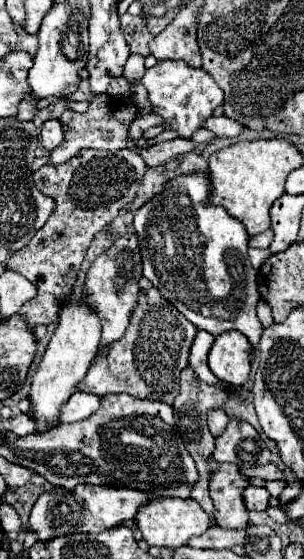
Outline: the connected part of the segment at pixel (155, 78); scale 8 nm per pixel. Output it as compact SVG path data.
M177 60L157 62L141 78L131 82L131 86L139 84L147 88L151 110L163 118L163 128L177 132L179 138L191 138L199 128L203 128L203 122L213 114L213 110L223 104L223 90L203 68L191 68Z

